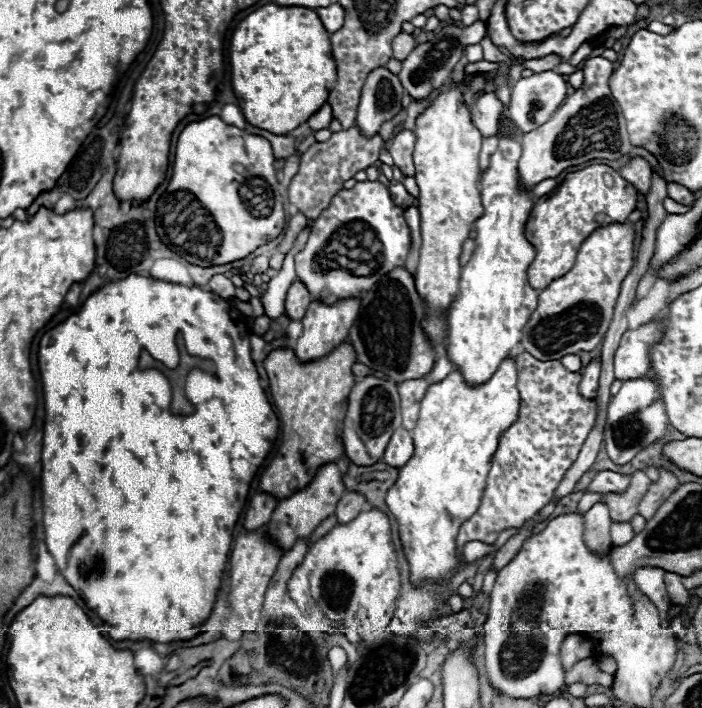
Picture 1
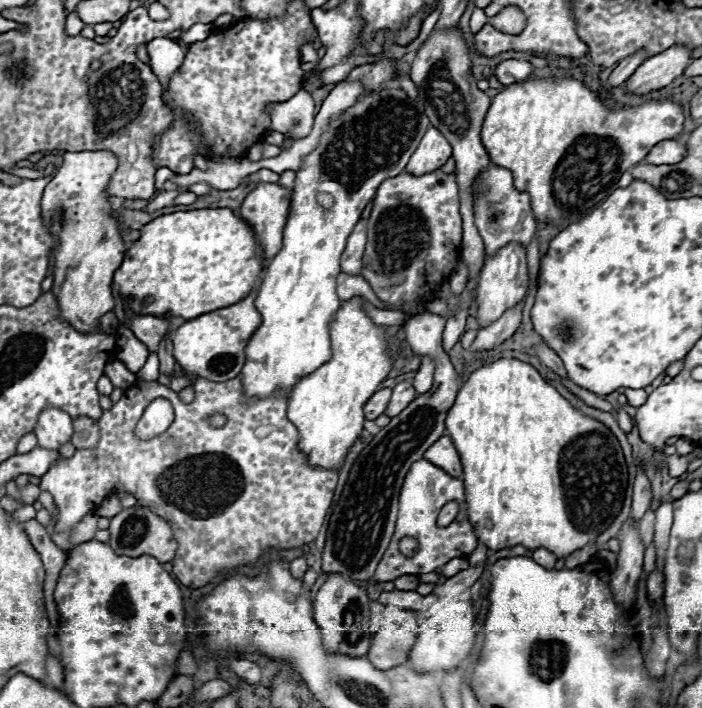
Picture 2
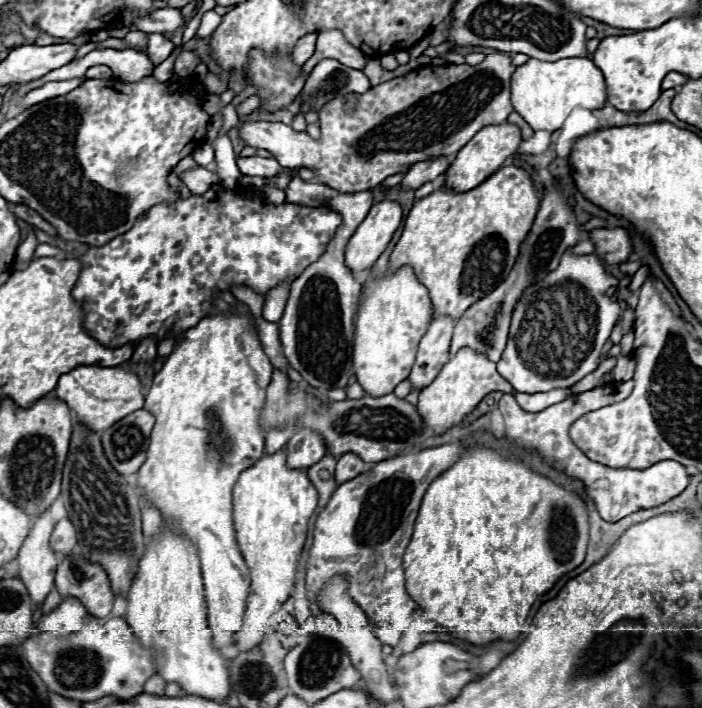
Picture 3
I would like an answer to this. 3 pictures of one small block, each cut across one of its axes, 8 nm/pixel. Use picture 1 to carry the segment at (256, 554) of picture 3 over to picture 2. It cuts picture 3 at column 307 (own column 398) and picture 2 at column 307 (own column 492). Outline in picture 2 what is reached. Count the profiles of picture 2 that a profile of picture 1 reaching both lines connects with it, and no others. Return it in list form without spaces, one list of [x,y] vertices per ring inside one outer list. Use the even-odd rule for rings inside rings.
[[[352,296],[346,300],[340,310],[334,314],[330,322],[330,338],[332,338],[332,358],[324,366],[316,368],[314,372],[298,378],[294,388],[290,390],[290,402],[288,402],[288,418],[296,424],[300,432],[300,450],[308,456],[312,466],[322,468],[336,468],[348,448],[358,440],[364,428],[364,404],[372,398],[372,394],[378,390],[378,386],[388,378],[388,374],[394,368],[396,350],[394,350],[394,338],[396,334],[390,334],[388,326],[374,324],[368,312],[364,310],[366,298]]]

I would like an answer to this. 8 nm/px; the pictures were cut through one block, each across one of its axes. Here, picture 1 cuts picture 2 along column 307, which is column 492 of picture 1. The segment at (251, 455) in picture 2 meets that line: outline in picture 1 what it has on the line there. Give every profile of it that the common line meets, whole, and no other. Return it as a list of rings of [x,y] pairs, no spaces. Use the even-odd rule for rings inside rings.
[[[518,352],[514,360],[518,370],[516,388],[520,392],[518,418],[498,438],[498,450],[492,458],[482,504],[478,512],[460,526],[456,552],[474,540],[494,544],[500,530],[520,528],[526,518],[540,512],[576,462],[580,446],[596,424],[598,406],[596,402],[586,402],[580,394],[580,372],[568,372],[560,360],[536,360],[528,352]]]

